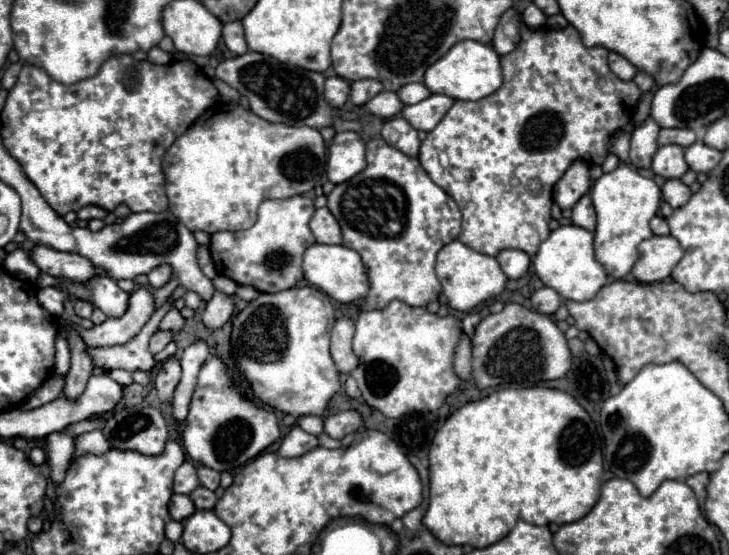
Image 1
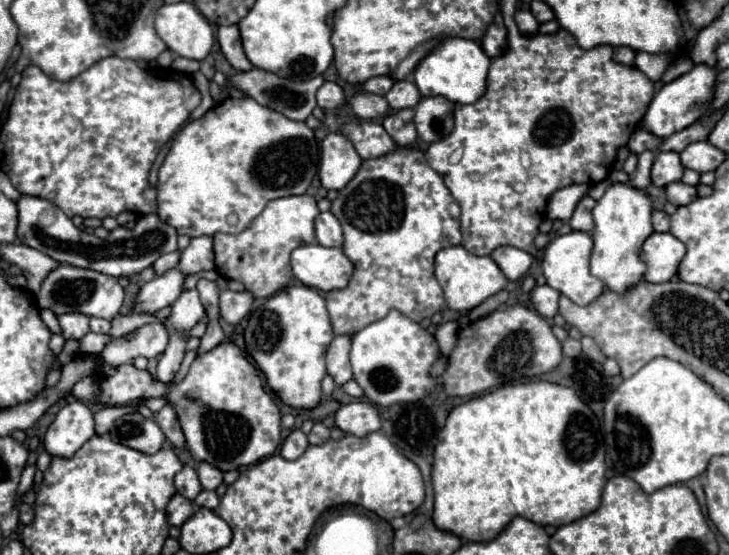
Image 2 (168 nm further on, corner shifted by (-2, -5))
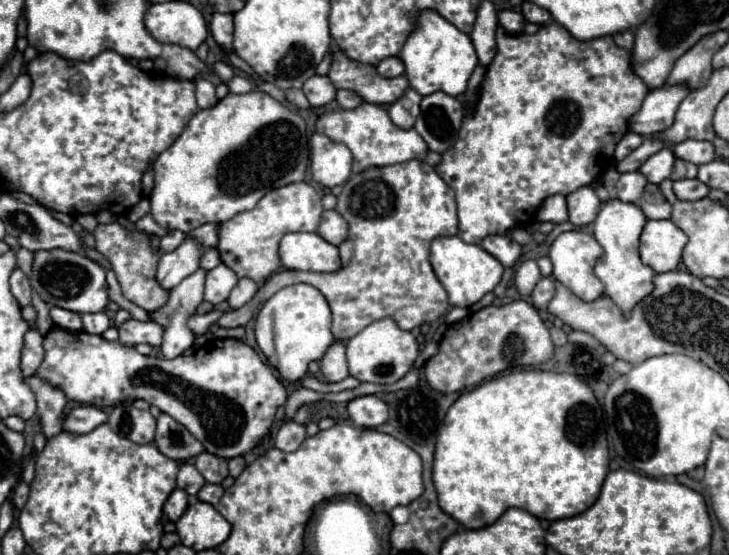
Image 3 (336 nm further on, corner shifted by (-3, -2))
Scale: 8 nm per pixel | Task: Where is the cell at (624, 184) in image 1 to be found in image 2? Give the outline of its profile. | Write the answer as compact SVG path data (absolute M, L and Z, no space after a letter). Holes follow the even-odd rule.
M613 183L607 187L605 195L597 201L593 209L595 229L593 229L593 253L591 253L591 273L599 277L611 291L625 293L629 287L639 283L645 273L645 265L639 257L641 245L653 233L651 225L653 201L651 197L633 187L631 183Z

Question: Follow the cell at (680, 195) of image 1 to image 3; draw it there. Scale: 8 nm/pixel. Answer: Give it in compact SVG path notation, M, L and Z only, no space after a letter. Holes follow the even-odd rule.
M678 180L674 182L674 194L678 200L702 200L706 198L710 188L700 180Z

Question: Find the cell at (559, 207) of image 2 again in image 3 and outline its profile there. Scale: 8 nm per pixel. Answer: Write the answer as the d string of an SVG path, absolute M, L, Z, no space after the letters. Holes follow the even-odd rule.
M554 194L554 196L546 198L540 204L538 212L536 212L536 220L540 220L540 222L554 222L554 224L566 222L568 220L568 210L566 210L564 196L562 194Z

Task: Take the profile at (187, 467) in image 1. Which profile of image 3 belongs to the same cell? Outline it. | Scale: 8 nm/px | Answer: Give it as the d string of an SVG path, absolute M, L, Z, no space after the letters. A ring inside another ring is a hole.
M184 462L184 464L180 466L180 472L178 472L178 488L182 488L182 490L188 492L188 494L196 494L204 484L206 484L206 480L204 480L204 476L196 470L194 464Z

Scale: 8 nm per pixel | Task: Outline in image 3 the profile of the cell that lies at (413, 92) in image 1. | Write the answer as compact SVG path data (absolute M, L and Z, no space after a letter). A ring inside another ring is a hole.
M342 50L334 52L334 62L328 76L336 88L352 90L362 100L372 104L392 104L408 88L406 76L382 78L374 66L350 60Z

